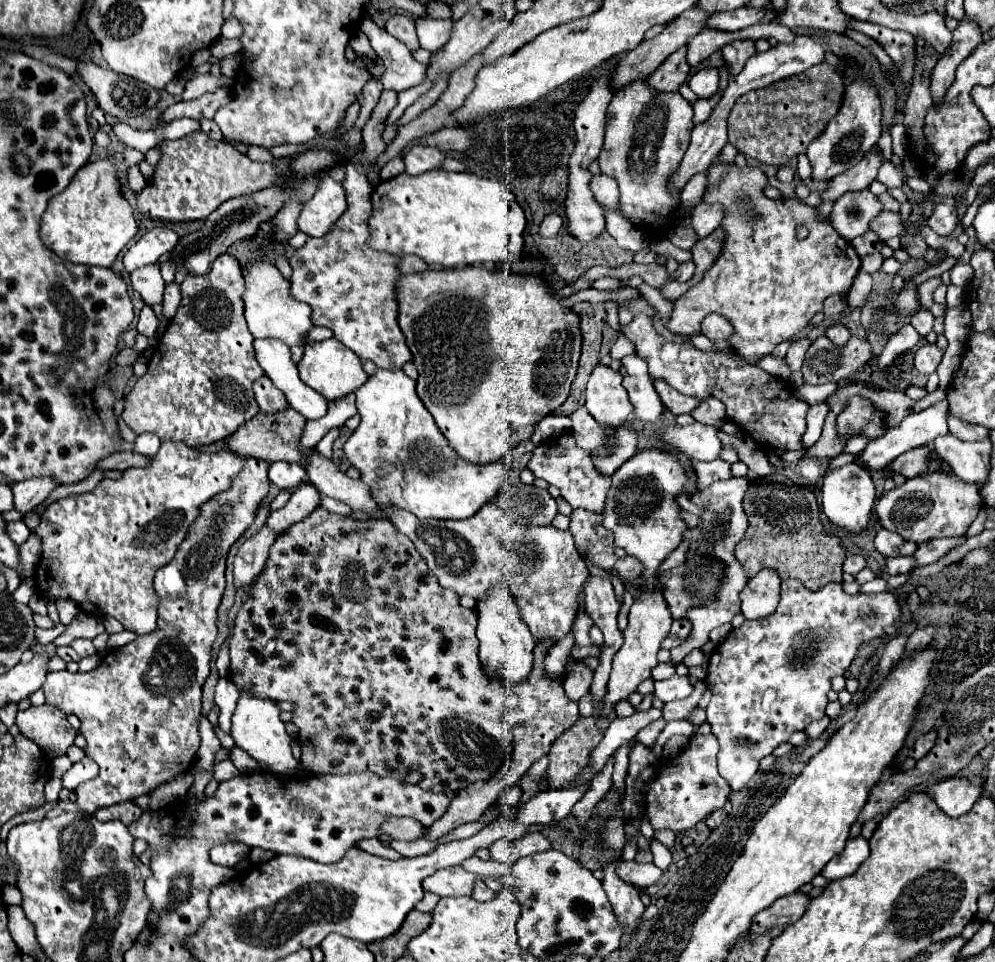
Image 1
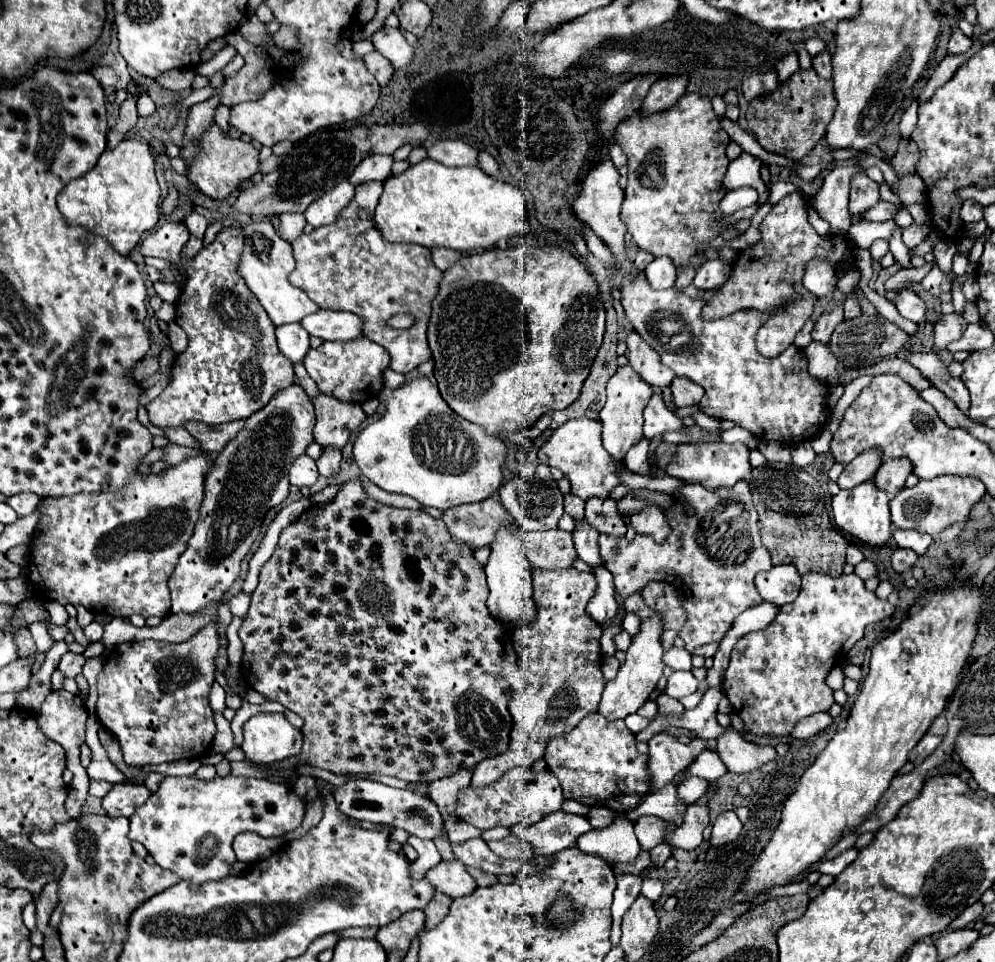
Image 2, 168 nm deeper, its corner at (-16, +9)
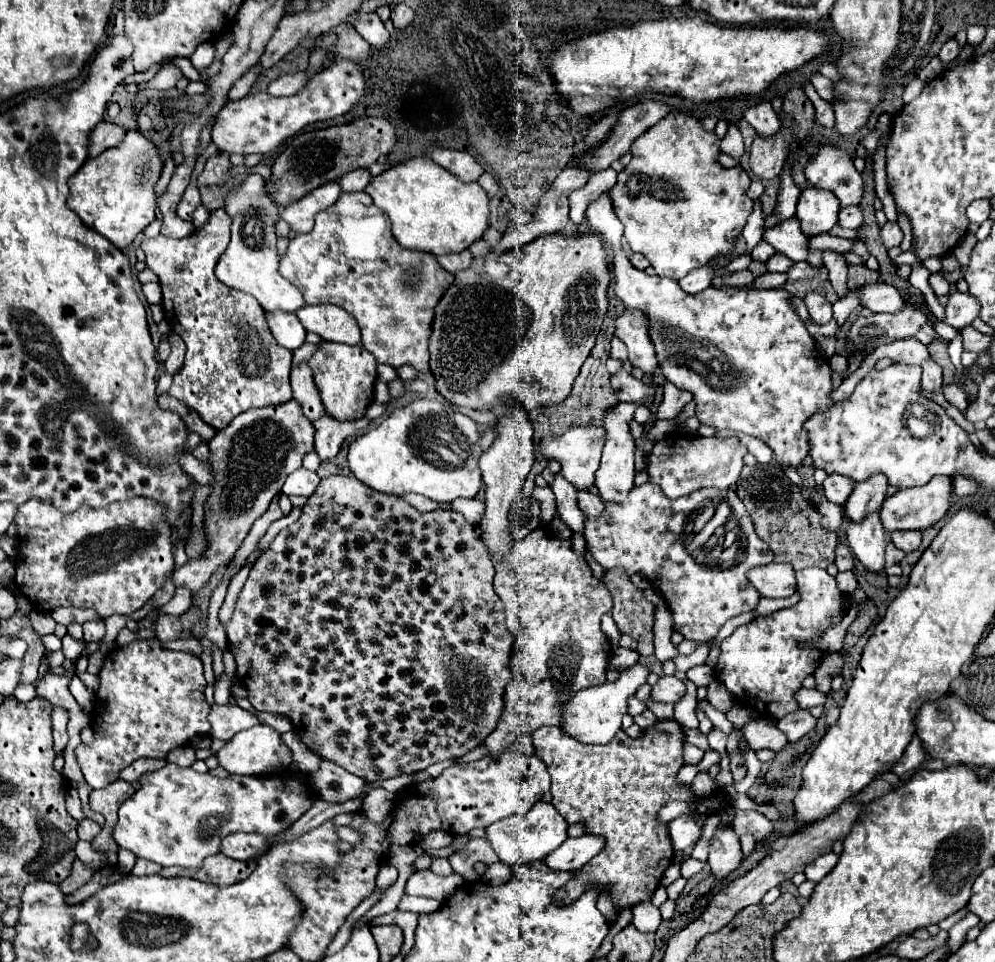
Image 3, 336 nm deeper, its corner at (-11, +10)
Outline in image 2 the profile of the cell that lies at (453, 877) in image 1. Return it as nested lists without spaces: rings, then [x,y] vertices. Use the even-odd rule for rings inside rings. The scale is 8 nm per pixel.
[[[460,860],[440,862],[438,866],[434,866],[426,872],[426,878],[434,884],[434,888],[438,892],[444,892],[452,898],[472,894],[478,888],[476,880],[466,870],[466,864],[462,864]]]

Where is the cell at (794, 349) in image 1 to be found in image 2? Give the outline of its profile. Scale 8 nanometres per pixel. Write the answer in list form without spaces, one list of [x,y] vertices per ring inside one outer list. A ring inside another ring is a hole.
[[[842,302],[830,314],[822,314],[818,318],[818,322],[814,324],[814,330],[812,330],[812,340],[826,344],[836,328],[836,324],[840,324],[840,322],[842,322]]]

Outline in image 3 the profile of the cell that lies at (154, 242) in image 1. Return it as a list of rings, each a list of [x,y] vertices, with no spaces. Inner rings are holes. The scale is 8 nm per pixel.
[[[217,209],[211,213],[209,221],[201,229],[195,229],[187,239],[171,239],[171,237],[157,235],[155,239],[141,243],[141,249],[147,255],[145,265],[151,271],[155,271],[155,275],[159,277],[159,285],[163,289],[165,321],[169,323],[171,331],[179,333],[187,345],[185,365],[177,375],[173,375],[173,385],[169,389],[169,395],[183,401],[189,409],[195,409],[201,415],[201,419],[217,431],[227,427],[235,415],[251,407],[281,405],[291,399],[291,385],[289,385],[291,351],[275,343],[267,327],[263,309],[259,307],[255,297],[225,287],[215,277],[213,271],[215,263],[229,245],[229,227],[231,227],[231,217],[223,209]],[[179,265],[183,265],[183,271],[177,271]]]

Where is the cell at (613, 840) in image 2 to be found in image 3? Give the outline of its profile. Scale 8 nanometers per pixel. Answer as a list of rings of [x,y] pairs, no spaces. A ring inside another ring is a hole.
[[[583,835],[577,839],[565,839],[563,845],[559,845],[551,855],[547,855],[545,863],[547,867],[555,871],[575,871],[581,869],[591,857],[595,857],[603,849],[605,841],[597,835]]]

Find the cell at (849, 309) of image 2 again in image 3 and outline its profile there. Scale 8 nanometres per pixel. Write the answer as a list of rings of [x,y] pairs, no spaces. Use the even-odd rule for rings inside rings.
[[[823,251],[823,263],[829,269],[829,281],[839,297],[847,297],[849,289],[845,285],[847,281],[847,261],[843,253],[835,251]]]

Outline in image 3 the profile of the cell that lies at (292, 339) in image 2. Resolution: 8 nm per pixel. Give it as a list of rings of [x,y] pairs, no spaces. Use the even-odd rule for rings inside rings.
[[[265,311],[265,319],[269,323],[269,329],[271,329],[275,341],[281,347],[295,351],[305,343],[305,329],[295,313],[283,313],[283,311],[267,313]]]

